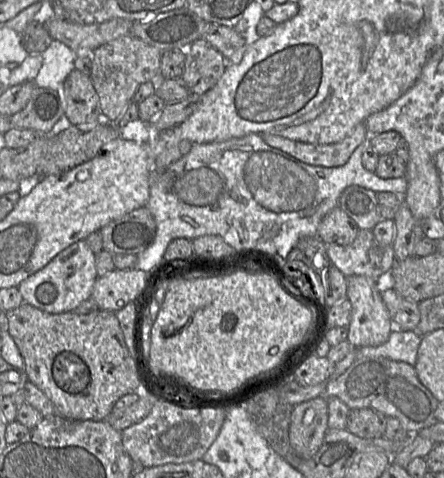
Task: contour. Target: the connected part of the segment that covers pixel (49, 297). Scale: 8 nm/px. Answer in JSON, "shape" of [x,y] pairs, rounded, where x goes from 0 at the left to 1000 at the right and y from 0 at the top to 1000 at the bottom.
{"shape":[[[191,500],[158,513],[99,561],[41,596],[54,630],[110,655],[164,651],[187,630],[205,623],[209,598],[221,582],[214,538]]]}

